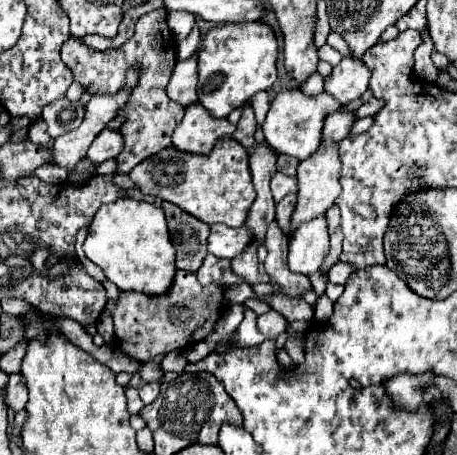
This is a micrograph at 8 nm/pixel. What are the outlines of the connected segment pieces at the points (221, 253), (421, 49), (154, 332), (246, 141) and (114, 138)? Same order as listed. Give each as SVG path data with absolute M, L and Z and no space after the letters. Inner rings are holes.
M213 225L209 235L209 253L215 257L233 259L235 255L241 255L249 243L253 241L253 233L247 227L225 227L225 225Z
M427 29L423 31L423 37L425 37L425 41L415 51L415 67L413 67L413 71L415 71L415 75L419 75L419 79L425 79L429 83L435 83L437 81L437 75L439 75L439 69L431 61L433 43L431 43L431 37L429 37Z
M177 271L177 281L165 297L141 297L141 293L121 293L117 303L107 303L115 319L115 337L125 355L145 363L157 355L185 349L191 343L203 341L219 321L225 285L211 283L203 287L195 273Z
M249 103L243 105L243 113L241 113L241 119L237 123L237 129L233 133L233 137L245 147L245 149L251 149L251 145L255 143L255 115L253 115L253 107Z
M103 129L95 137L93 145L89 147L87 157L93 163L101 163L101 161L107 161L107 159L115 159L121 151L123 151L123 135L115 129Z

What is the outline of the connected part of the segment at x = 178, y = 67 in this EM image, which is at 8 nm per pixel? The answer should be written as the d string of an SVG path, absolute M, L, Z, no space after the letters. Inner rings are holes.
M197 57L177 61L173 67L171 81L167 85L167 95L171 101L181 107L189 107L197 103Z

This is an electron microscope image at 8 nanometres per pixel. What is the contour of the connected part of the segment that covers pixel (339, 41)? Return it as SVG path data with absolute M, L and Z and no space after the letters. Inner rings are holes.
M331 32L327 37L326 43L338 50L344 57L349 56L349 47L339 34Z

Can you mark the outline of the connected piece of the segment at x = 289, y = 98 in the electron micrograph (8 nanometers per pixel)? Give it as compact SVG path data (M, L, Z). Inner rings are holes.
M299 89L283 91L271 103L267 119L263 123L263 135L277 153L285 153L285 155L291 155L291 157L297 157L299 161L303 161L321 145L325 117L329 113L337 111L339 107L341 107L341 103L325 91L319 95L313 95L313 97L301 93Z

